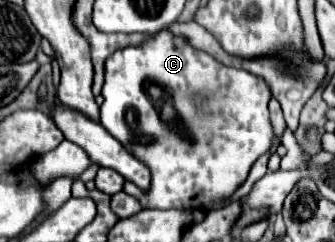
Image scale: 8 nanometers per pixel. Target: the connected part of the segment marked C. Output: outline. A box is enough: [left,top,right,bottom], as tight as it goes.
[101,32,273,212]

